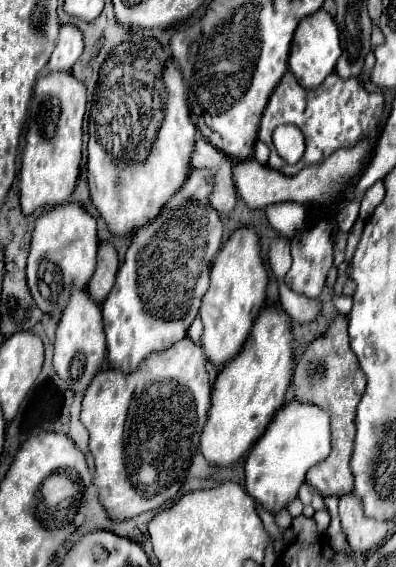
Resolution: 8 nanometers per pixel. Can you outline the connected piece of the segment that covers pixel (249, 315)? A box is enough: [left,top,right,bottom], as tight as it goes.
[200,227,268,367]

